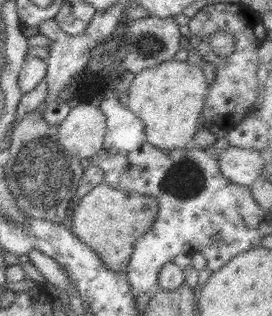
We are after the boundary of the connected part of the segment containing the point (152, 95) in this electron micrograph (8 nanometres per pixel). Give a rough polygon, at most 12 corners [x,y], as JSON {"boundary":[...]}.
{"boundary":[[173,59],[135,74],[128,109],[157,149],[193,146],[208,92]]}

